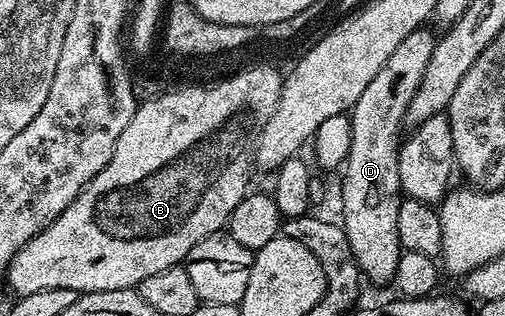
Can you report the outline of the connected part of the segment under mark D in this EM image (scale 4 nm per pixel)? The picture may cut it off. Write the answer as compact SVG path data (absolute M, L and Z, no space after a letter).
M428 27L416 28L395 50L391 58L383 62L383 70L371 78L371 83L363 94L359 94L359 102L348 113L351 130L351 146L343 165L341 176L341 216L347 234L347 242L351 242L351 250L355 254L355 262L361 267L361 275L366 281L374 280L377 284L388 285L395 274L395 266L399 266L402 254L399 242L399 206L403 199L399 182L399 162L397 153L403 139L405 115L411 106L411 98L415 98L415 90L419 90L419 82L423 82L423 72L427 70L427 62L431 62L435 36L428 32Z

